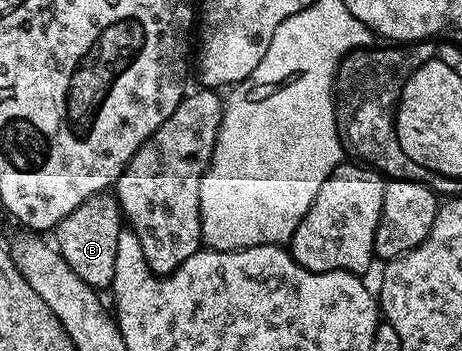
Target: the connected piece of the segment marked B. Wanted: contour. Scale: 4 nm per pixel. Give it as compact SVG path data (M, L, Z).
M101 196L89 199L89 214L66 218L59 227L61 235L55 241L57 253L63 256L63 260L67 260L67 264L71 264L71 272L75 272L79 280L91 284L98 292L108 291L112 284L112 277L115 276L115 252L118 249L119 232L123 227L123 215L116 197L109 196L106 202L103 199Z

